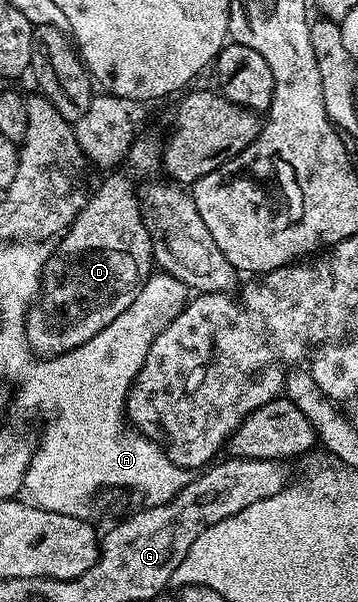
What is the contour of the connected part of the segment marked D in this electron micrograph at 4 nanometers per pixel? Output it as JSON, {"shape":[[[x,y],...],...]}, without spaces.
{"shape":[[[110,177],[95,193],[93,190],[93,192],[87,196],[86,206],[78,212],[76,219],[70,224],[70,228],[61,234],[57,244],[58,243],[58,246],[53,246],[51,255],[46,261],[46,266],[42,269],[42,279],[38,295],[34,298],[26,314],[26,338],[30,341],[30,348],[38,355],[67,353],[69,349],[75,349],[84,343],[88,343],[88,339],[92,339],[97,333],[104,331],[104,327],[108,327],[108,323],[112,323],[120,314],[128,311],[128,307],[132,307],[132,303],[138,298],[138,292],[140,292],[143,285],[150,280],[152,276],[152,266],[155,264],[153,243],[150,239],[149,228],[146,226],[146,218],[143,216],[140,197],[136,192],[136,187],[134,191],[133,183],[126,177]]]}

